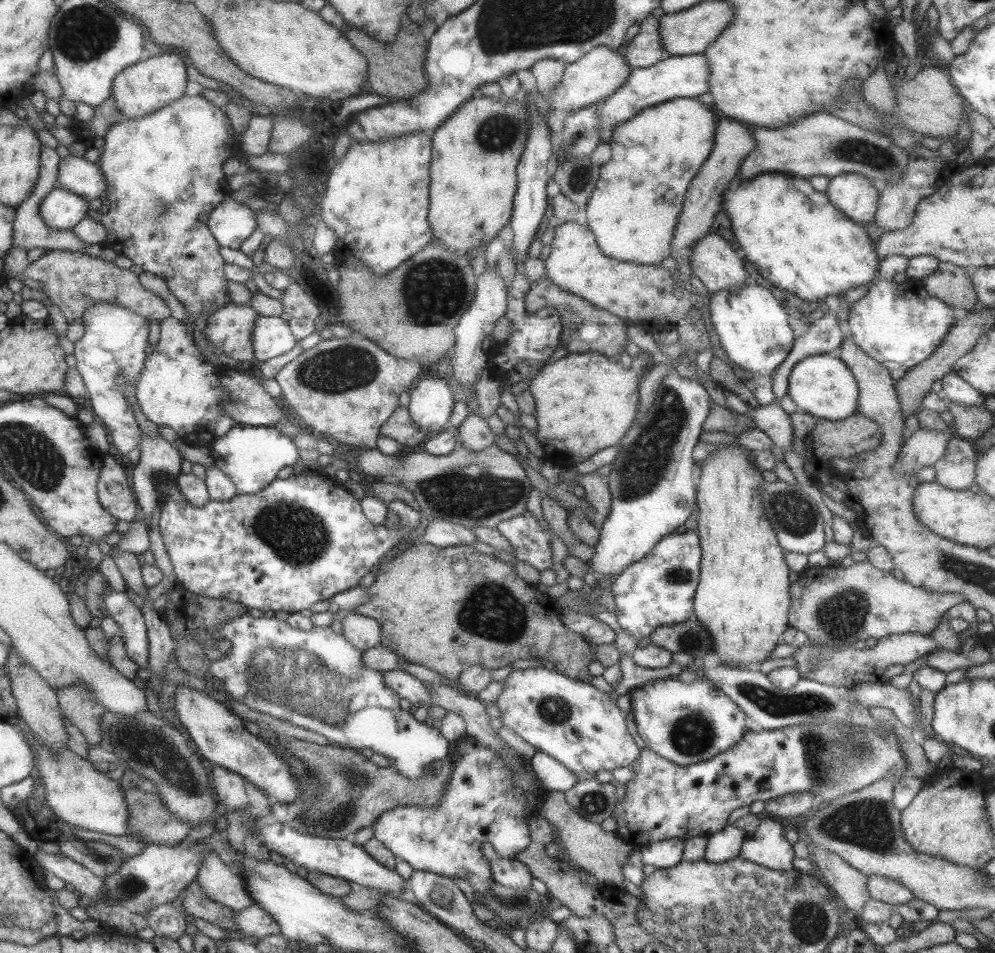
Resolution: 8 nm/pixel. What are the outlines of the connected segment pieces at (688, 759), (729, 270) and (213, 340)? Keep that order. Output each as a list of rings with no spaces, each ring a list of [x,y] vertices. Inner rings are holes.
[[[671,676],[646,682],[628,693],[632,696],[637,731],[646,746],[680,766],[713,759],[740,742],[750,727],[746,713],[722,689],[708,680],[686,684],[677,676]]]
[[[711,231],[700,238],[690,252],[690,267],[712,294],[742,286],[750,277],[744,269],[744,258],[738,256],[730,243]]]
[[[230,301],[210,314],[202,333],[208,336],[208,342],[214,348],[222,350],[238,362],[246,362],[254,358],[252,341],[254,324],[258,316],[258,311],[249,303],[238,305]]]

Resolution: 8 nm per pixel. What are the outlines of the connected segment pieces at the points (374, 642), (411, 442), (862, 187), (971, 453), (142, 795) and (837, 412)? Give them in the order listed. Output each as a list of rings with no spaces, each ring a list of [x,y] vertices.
[[[352,612],[342,619],[342,624],[343,635],[361,651],[381,644],[381,624],[376,619]]]
[[[398,406],[394,414],[382,424],[380,428],[380,437],[388,436],[396,439],[401,445],[420,448],[431,435],[430,431],[424,431],[412,421],[408,407]]]
[[[840,174],[830,180],[826,195],[853,221],[865,224],[875,220],[880,193],[870,179],[860,174]]]
[[[953,436],[936,464],[935,480],[954,490],[968,489],[976,481],[978,451],[970,439]]]
[[[126,787],[124,800],[128,804],[128,825],[134,829],[135,838],[142,837],[142,842],[146,845],[178,845],[192,828],[188,821],[167,810],[158,792]]]
[[[829,353],[807,356],[798,361],[789,373],[788,394],[797,404],[797,410],[819,419],[841,421],[856,415],[859,386],[850,367]]]

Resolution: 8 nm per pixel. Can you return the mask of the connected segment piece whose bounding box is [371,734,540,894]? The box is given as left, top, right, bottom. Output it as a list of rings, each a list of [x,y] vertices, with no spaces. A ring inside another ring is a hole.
[[[465,734],[464,737],[456,740],[456,743],[458,745],[456,745],[456,751],[454,751],[454,756],[452,756],[454,760],[454,767],[452,767],[452,779],[448,781],[448,785],[446,785],[446,789],[444,789],[444,793],[442,793],[442,797],[440,797],[440,801],[438,801],[435,806],[431,806],[431,808],[420,808],[418,806],[398,806],[396,809],[385,811],[371,826],[374,837],[382,841],[382,843],[386,845],[386,848],[388,848],[390,852],[393,852],[396,857],[403,858],[406,862],[408,862],[408,864],[411,864],[414,870],[428,870],[428,872],[436,872],[436,874],[447,876],[451,879],[454,878],[454,876],[458,876],[458,878],[464,878],[464,880],[468,880],[475,893],[480,892],[480,894],[488,894],[488,890],[490,890],[490,882],[493,880],[493,876],[490,862],[482,853],[482,844],[484,844],[484,842],[490,842],[494,850],[500,854],[500,858],[515,858],[516,852],[526,849],[528,844],[530,844],[530,827],[528,827],[528,821],[526,820],[533,815],[540,814],[540,811],[538,811],[538,813],[533,813],[535,806],[531,806],[528,803],[526,791],[522,791],[522,787],[518,787],[518,785],[514,783],[512,769],[506,765],[506,761],[502,759],[502,755],[498,755],[496,751],[480,743],[478,739],[467,736],[467,734]]]

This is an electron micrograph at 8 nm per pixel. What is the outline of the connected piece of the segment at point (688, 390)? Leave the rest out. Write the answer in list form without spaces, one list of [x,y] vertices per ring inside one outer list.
[[[676,368],[662,380],[656,400],[646,414],[636,422],[624,442],[620,442],[618,455],[611,463],[612,471],[607,476],[608,486],[612,492],[612,506],[608,518],[601,527],[598,545],[594,547],[596,553],[590,561],[592,572],[600,582],[601,578],[615,578],[626,568],[631,567],[640,558],[646,557],[652,548],[664,537],[677,532],[685,522],[696,512],[697,491],[692,479],[692,470],[696,462],[692,459],[692,452],[698,437],[702,434],[702,424],[710,414],[710,395],[702,382],[681,376]]]

